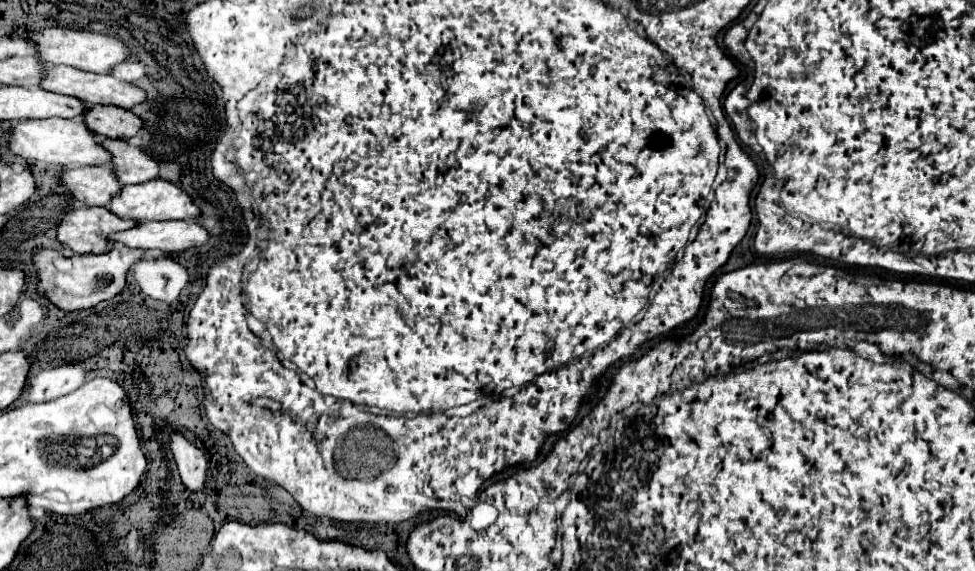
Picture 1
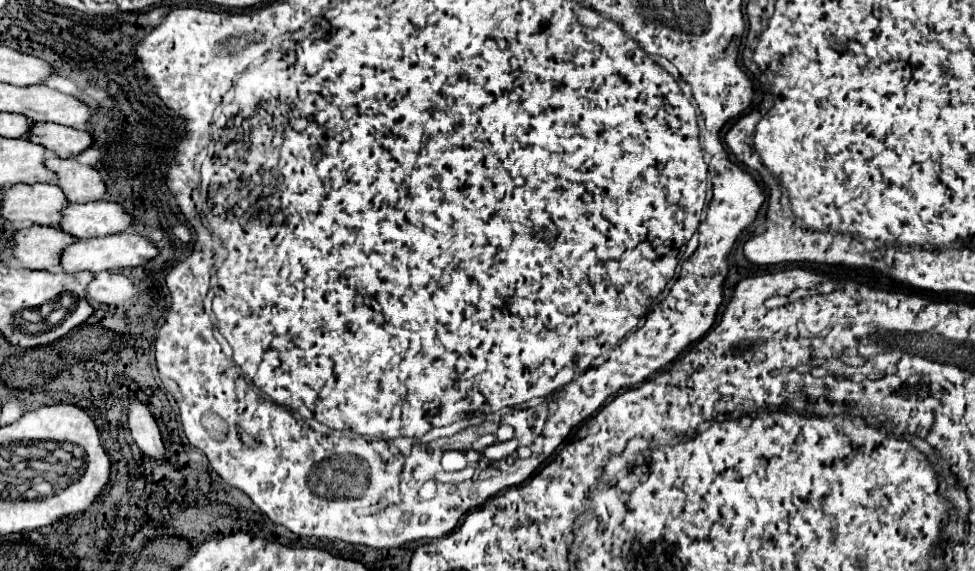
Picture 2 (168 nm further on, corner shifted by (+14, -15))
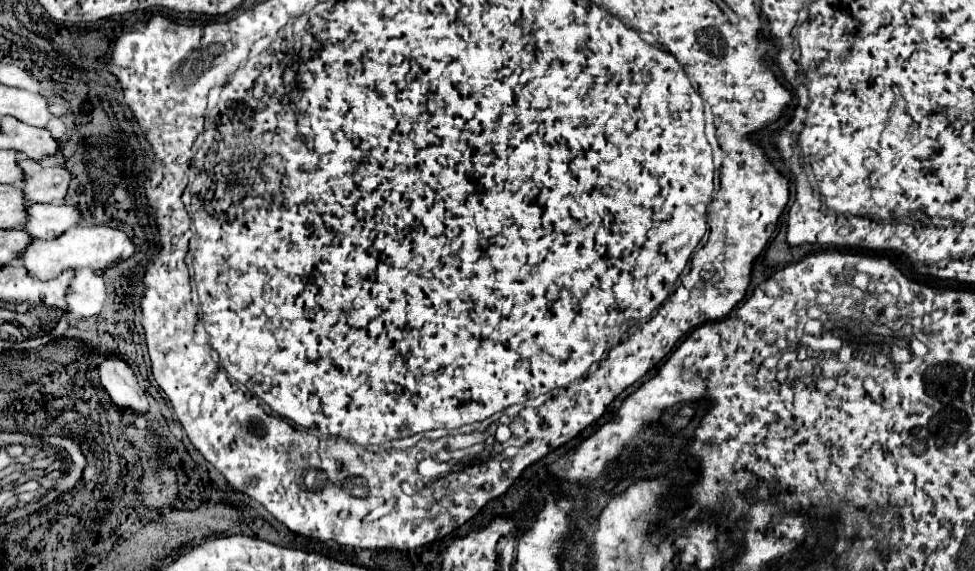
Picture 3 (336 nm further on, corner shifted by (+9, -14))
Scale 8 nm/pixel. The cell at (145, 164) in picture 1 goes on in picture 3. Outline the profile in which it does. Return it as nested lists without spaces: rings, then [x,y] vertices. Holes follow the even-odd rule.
[[[21,157],[21,169],[25,171],[25,197],[37,203],[61,203],[67,197],[73,175],[65,167],[41,167],[37,161]]]

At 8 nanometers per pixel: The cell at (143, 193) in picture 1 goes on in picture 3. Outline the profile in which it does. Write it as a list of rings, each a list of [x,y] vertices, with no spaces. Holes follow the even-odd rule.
[[[33,203],[31,207],[27,207],[27,213],[29,221],[23,229],[35,239],[55,239],[57,235],[61,235],[61,231],[67,231],[69,227],[75,227],[83,221],[81,213],[67,203]]]

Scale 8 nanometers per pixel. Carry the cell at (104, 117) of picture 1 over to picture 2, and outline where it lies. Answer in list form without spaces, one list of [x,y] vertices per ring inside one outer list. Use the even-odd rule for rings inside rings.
[[[34,122],[32,128],[26,132],[26,138],[50,152],[56,152],[58,158],[78,156],[92,144],[92,136],[86,130],[74,130],[48,122]]]

